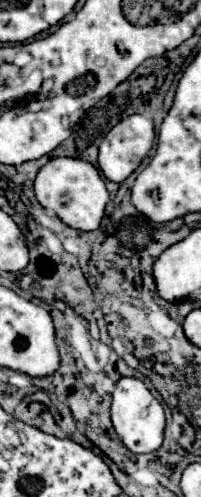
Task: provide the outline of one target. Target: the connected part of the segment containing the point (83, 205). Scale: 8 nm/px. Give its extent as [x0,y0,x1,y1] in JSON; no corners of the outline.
[34,158,108,230]

